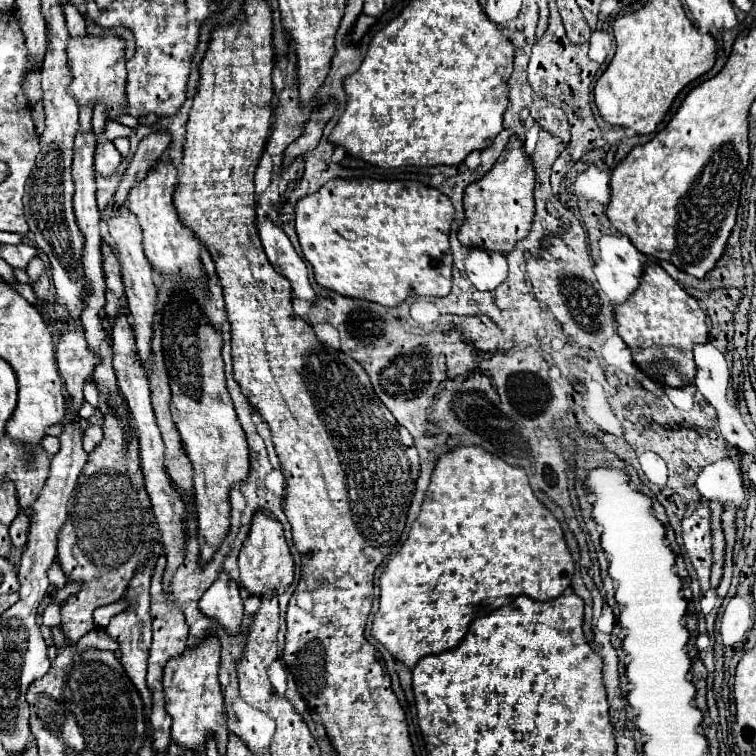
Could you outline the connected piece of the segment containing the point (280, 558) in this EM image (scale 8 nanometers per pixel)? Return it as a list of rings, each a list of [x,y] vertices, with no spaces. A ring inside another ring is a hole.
[[[265,512],[253,514],[249,536],[243,542],[241,552],[239,552],[239,570],[241,570],[241,586],[253,596],[269,594],[271,590],[275,590],[279,586],[287,588],[293,582],[295,562],[293,562],[289,546],[285,542],[283,528],[273,516],[267,516]]]

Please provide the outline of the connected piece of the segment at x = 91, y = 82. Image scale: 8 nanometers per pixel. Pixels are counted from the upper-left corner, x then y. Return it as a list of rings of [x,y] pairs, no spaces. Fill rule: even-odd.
[[[81,36],[69,38],[67,42],[69,66],[73,72],[73,82],[69,92],[75,96],[79,106],[87,106],[89,102],[103,100],[109,108],[109,120],[115,114],[125,114],[125,40],[119,36]]]

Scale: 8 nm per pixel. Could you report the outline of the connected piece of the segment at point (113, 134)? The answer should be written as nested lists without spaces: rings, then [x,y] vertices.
[[[107,121],[104,127],[104,134],[110,141],[118,137],[129,137],[133,132],[132,128],[124,126],[118,122]]]

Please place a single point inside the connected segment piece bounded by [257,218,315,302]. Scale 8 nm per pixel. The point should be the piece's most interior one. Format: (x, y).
(281, 254)

